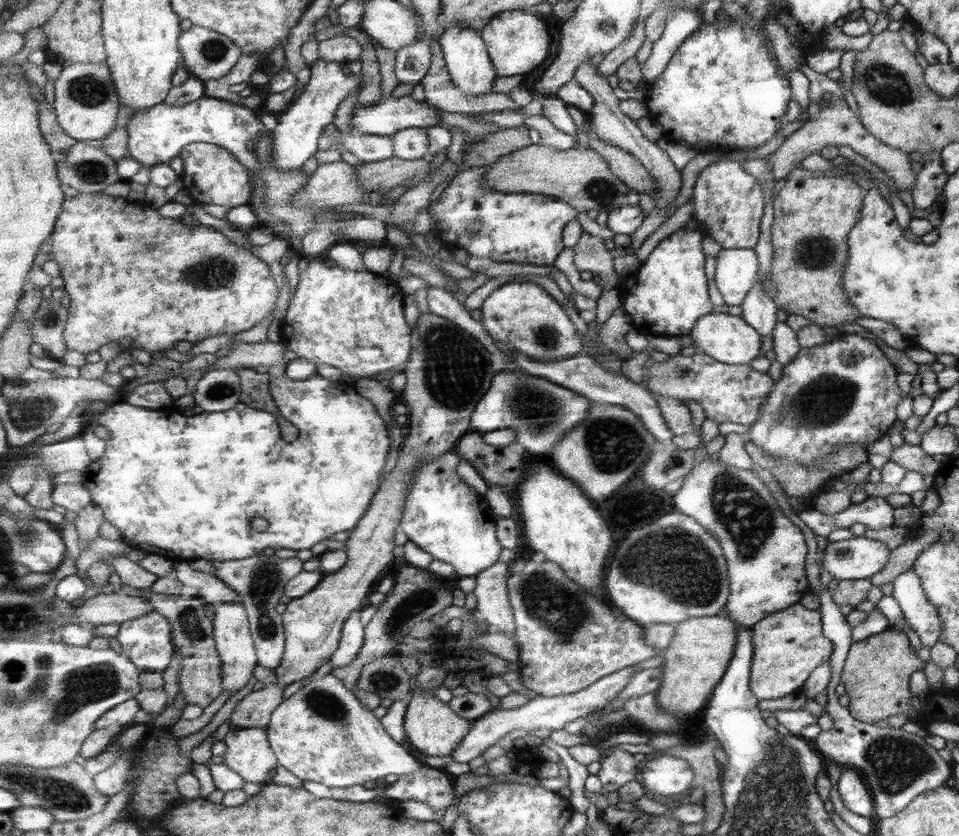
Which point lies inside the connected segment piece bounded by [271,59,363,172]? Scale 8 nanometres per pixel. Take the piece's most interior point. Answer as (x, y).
(296, 137)

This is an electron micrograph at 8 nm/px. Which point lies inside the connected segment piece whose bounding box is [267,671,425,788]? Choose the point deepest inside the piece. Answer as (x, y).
(322, 733)

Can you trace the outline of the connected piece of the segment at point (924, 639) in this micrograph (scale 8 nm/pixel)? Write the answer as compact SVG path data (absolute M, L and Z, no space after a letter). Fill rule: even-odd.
M915 571L899 574L892 584L892 597L897 601L906 624L915 631L921 647L931 649L941 632L935 608L927 602Z

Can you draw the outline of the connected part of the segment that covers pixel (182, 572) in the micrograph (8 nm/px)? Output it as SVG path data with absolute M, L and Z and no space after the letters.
M186 561L173 562L173 575L185 586L191 586L197 590L197 596L205 602L240 601L240 596L221 579L213 574L205 574L199 570L193 570Z

